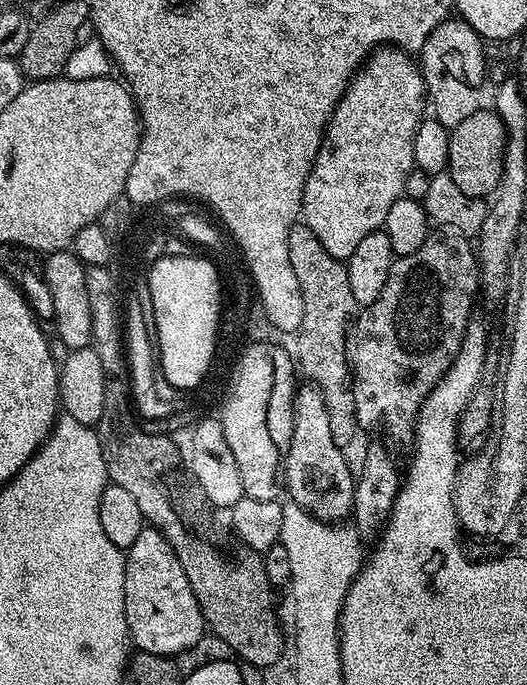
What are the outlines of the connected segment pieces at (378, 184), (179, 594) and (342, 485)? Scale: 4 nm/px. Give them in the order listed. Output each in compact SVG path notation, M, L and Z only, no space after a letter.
M381 46L360 65L324 129L324 141L306 178L300 207L302 222L314 230L326 254L347 262L366 234L383 229L390 206L394 206L394 202L404 195L406 178L412 173L414 134L425 112L424 74L409 53Z
M146 526L134 538L134 546L126 549L124 561L124 609L128 623L128 635L133 645L137 644L140 652L149 652L152 656L179 657L187 648L193 648L205 635L204 615L198 606L198 598L190 590L190 582L186 582L186 570L182 562L178 562L178 554L170 546L168 539L158 528Z
M304 382L292 397L292 437L286 458L286 492L293 503L302 506L311 516L325 522L336 522L339 516L347 517L352 511L356 482L354 468L344 457L345 449L334 442L330 430L330 414L326 402L315 384Z

